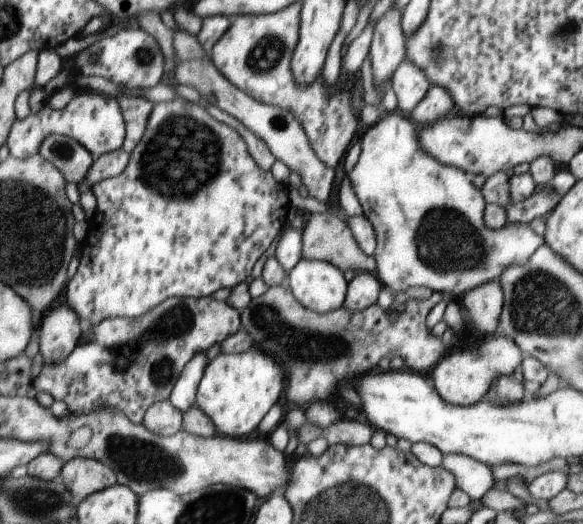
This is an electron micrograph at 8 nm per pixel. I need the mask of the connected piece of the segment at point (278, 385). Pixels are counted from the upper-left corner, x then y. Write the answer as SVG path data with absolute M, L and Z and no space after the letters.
M254 345L246 353L219 353L206 368L204 377L197 393L197 405L207 413L218 428L219 434L224 436L248 437L258 429L262 419L268 415L272 405L278 401L282 393L282 371L272 363L272 357Z

